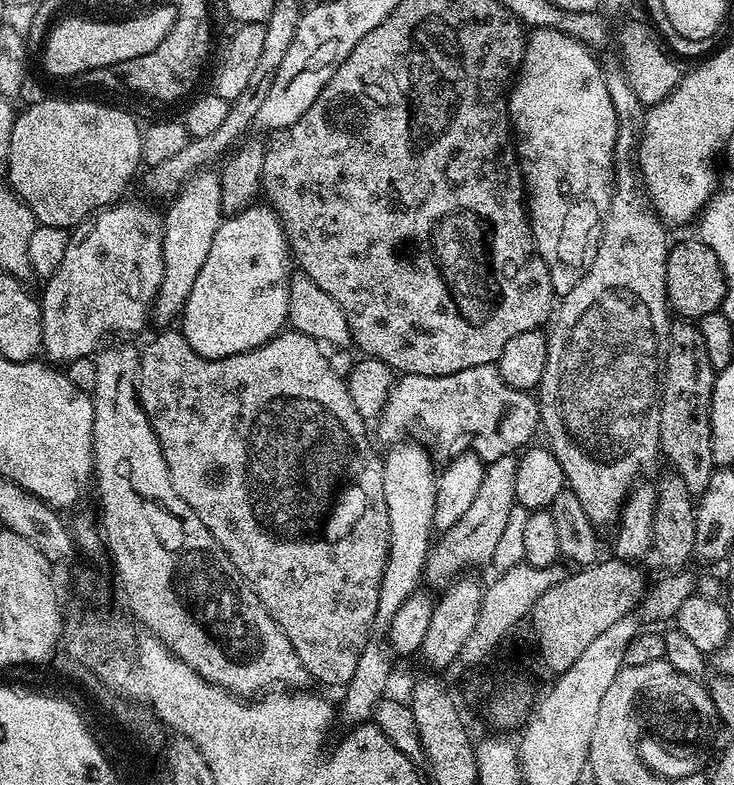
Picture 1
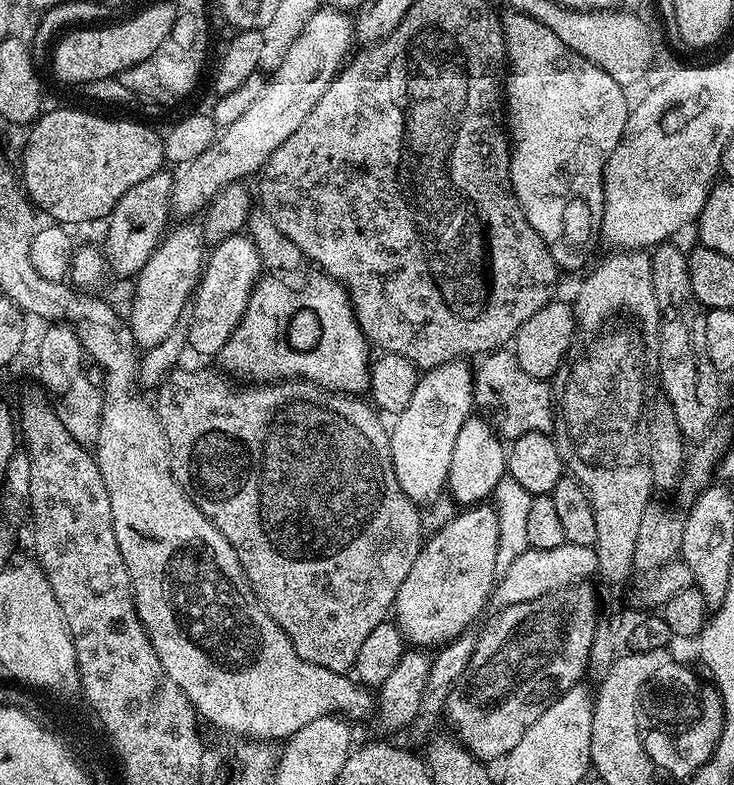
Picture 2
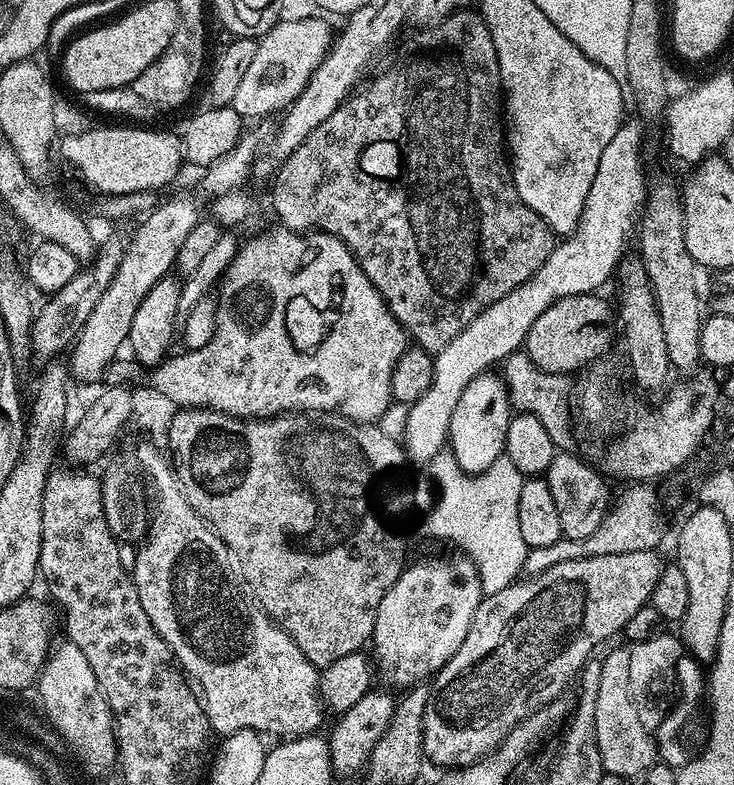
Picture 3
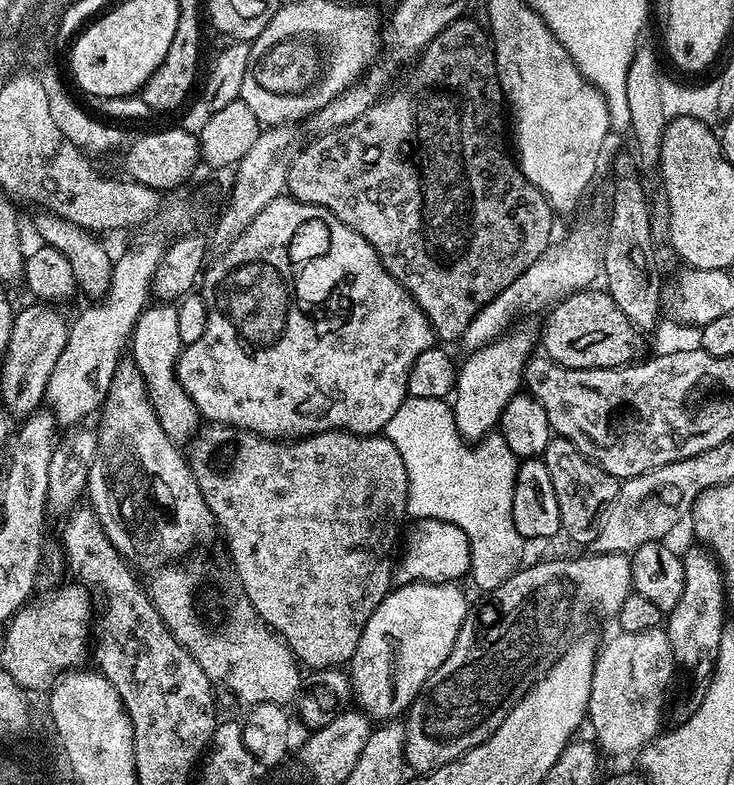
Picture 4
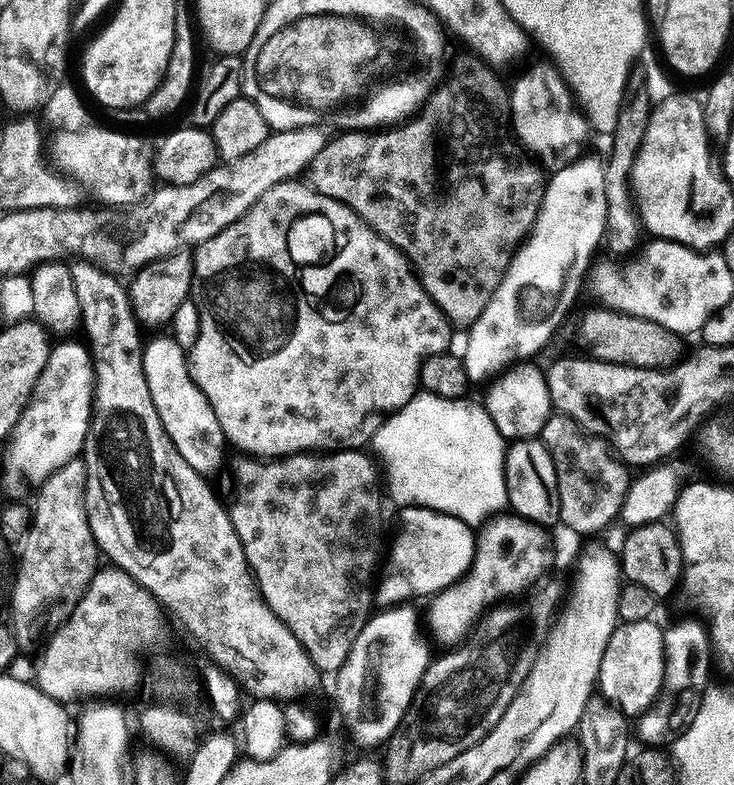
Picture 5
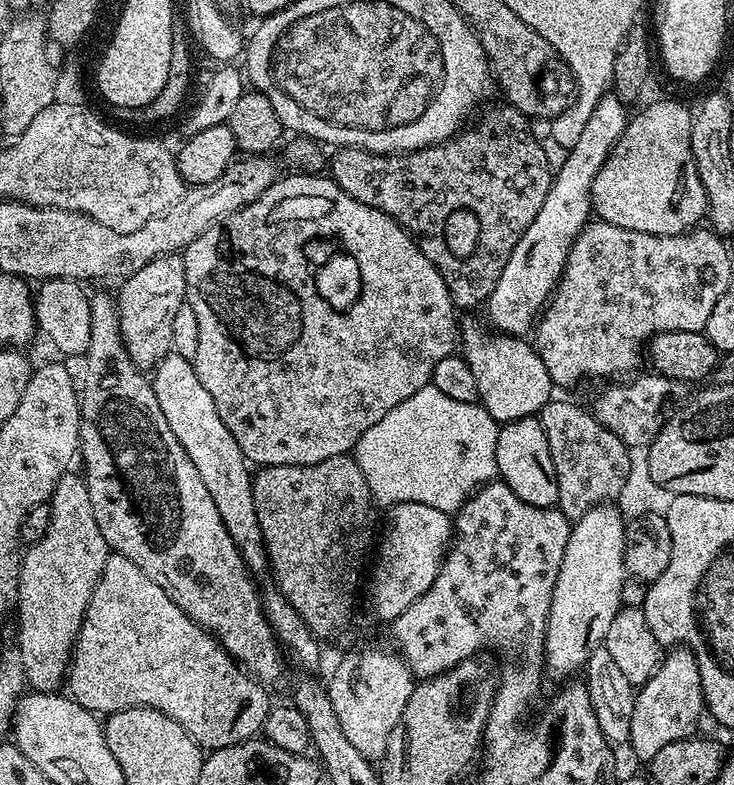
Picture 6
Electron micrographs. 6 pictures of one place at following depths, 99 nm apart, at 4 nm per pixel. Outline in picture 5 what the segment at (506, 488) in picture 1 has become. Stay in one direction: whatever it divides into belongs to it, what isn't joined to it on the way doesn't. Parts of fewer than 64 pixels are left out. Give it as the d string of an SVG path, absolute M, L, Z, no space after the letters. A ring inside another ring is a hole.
M393 606L369 615L346 662L334 676L336 704L349 734L362 747L379 749L402 722L429 668L430 655L420 638L412 606Z

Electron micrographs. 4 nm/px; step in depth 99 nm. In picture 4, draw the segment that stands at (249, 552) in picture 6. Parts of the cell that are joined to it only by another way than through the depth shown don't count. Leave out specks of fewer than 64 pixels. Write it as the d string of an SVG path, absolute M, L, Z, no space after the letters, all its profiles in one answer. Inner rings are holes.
M156 302L145 308L144 313L136 319L136 326L132 330L130 337L130 359L138 366L138 370L144 379L144 387L148 390L148 399L152 402L152 410L156 413L156 417L160 419L162 430L174 442L191 441L196 435L202 424L202 417L197 412L194 402L186 394L186 390L182 390L182 386L176 380L176 360L181 354L182 345L178 338L178 307L172 302Z

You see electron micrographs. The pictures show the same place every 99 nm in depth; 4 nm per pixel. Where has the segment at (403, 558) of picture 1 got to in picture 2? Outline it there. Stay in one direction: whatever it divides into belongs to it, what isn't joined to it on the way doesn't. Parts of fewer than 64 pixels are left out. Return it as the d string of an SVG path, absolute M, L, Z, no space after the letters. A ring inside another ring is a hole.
M463 359L451 360L437 368L429 368L421 375L418 386L414 386L414 395L396 417L396 425L391 425L390 439L392 442L392 461L394 474L398 478L398 486L409 496L413 504L423 506L435 498L445 489L450 470L450 454L454 454L454 442L458 439L458 430L462 430L464 421L474 412L474 397L472 395L472 381L474 372L467 368Z

